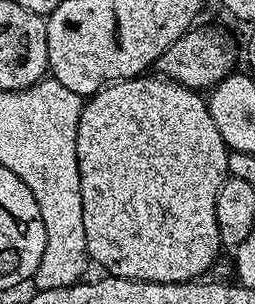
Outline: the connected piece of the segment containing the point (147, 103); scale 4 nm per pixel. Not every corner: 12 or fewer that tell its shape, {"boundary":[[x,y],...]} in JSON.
{"boundary":[[159,74],[78,118],[93,265],[196,282],[229,147]]}

